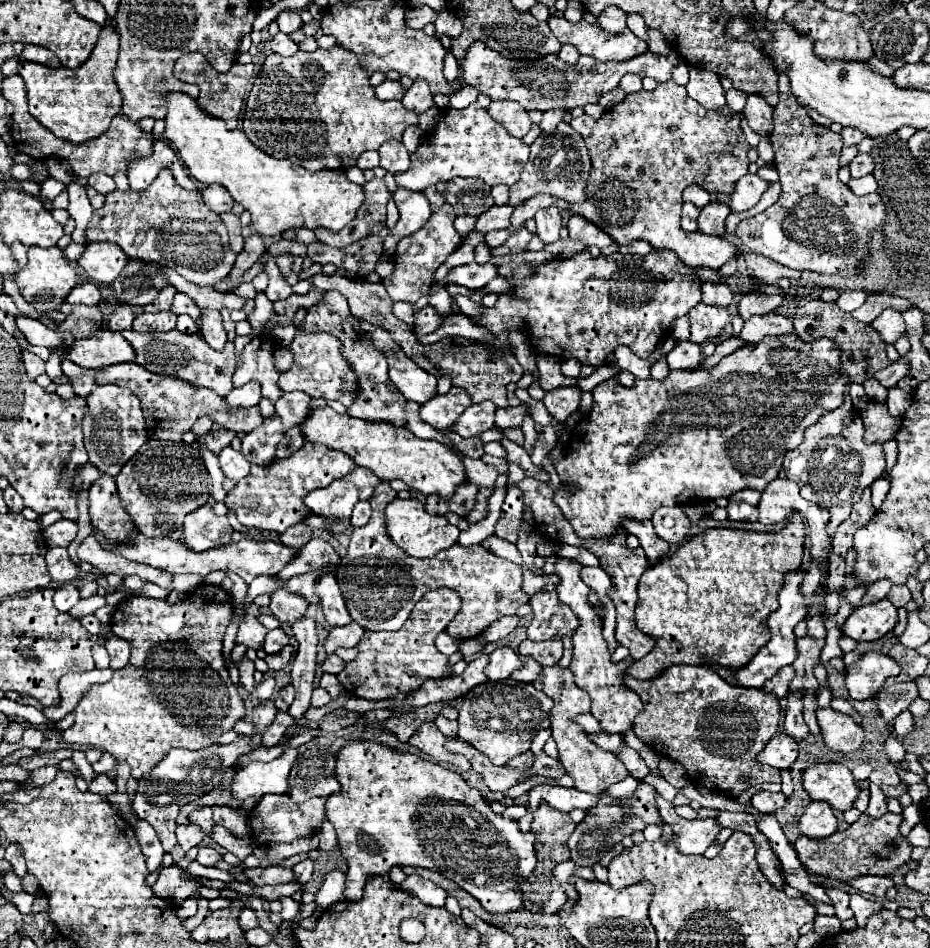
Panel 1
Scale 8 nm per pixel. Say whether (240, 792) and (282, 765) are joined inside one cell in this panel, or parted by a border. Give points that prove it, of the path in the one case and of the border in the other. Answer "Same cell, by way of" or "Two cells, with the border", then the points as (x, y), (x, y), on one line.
Same cell, by way of (261, 779)

